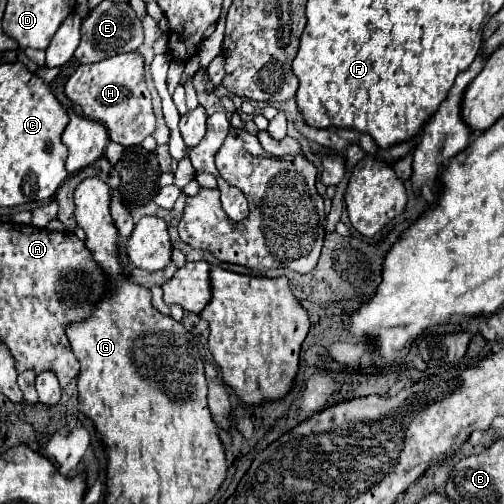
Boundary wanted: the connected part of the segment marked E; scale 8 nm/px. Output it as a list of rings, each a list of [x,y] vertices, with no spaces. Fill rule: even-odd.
[[[102,1],[84,21],[82,21],[82,41],[74,53],[80,63],[96,63],[108,55],[136,51],[144,41],[144,29],[138,21],[134,9],[128,3]]]

